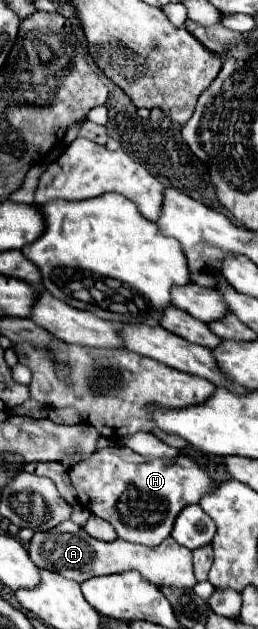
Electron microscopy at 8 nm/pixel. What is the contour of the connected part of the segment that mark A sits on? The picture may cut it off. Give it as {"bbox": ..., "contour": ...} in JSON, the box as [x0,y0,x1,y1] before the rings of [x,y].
{"bbox":[29,520,197,588],"contour":[[[67,520],[65,524],[59,524],[57,528],[37,532],[29,540],[29,556],[35,562],[37,568],[57,572],[69,580],[85,582],[95,576],[105,574],[119,574],[125,570],[139,570],[149,582],[155,586],[179,586],[179,588],[191,588],[197,584],[193,576],[193,564],[191,564],[191,550],[177,544],[171,536],[161,542],[159,546],[139,546],[127,540],[113,540],[113,542],[101,542],[91,538],[81,526]]]}

